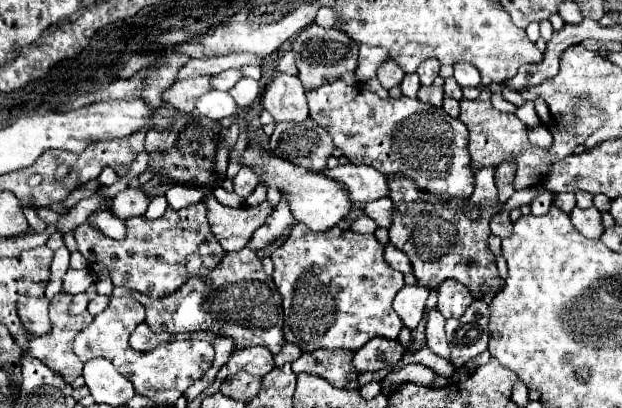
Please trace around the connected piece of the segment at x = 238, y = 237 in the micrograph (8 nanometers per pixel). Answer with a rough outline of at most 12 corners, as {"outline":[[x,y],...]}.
{"outline":[[203,199],[211,233],[227,253],[243,249],[265,223],[267,201],[225,207]]}

